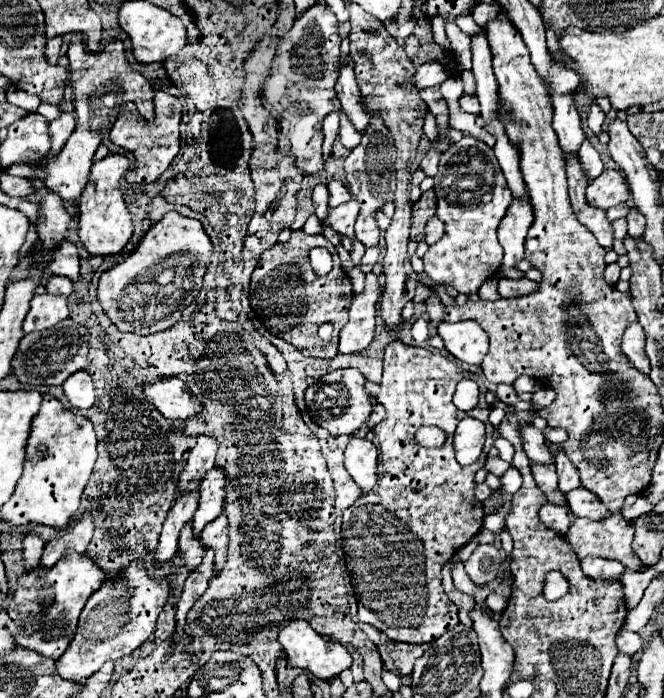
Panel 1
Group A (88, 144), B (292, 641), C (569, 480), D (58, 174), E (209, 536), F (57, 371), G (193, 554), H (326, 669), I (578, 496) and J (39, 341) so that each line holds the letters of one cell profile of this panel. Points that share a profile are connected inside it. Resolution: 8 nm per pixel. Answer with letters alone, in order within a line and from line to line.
A D
B H
C
E
F J
G
I

